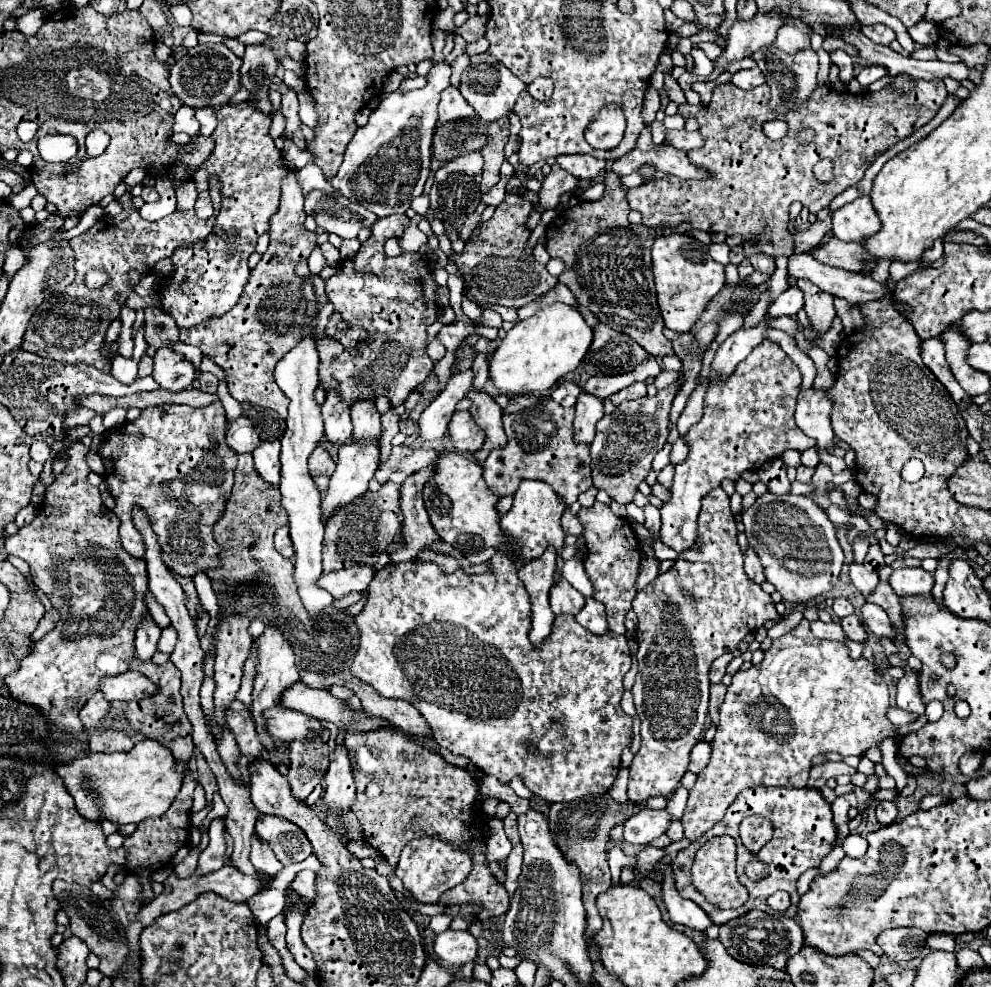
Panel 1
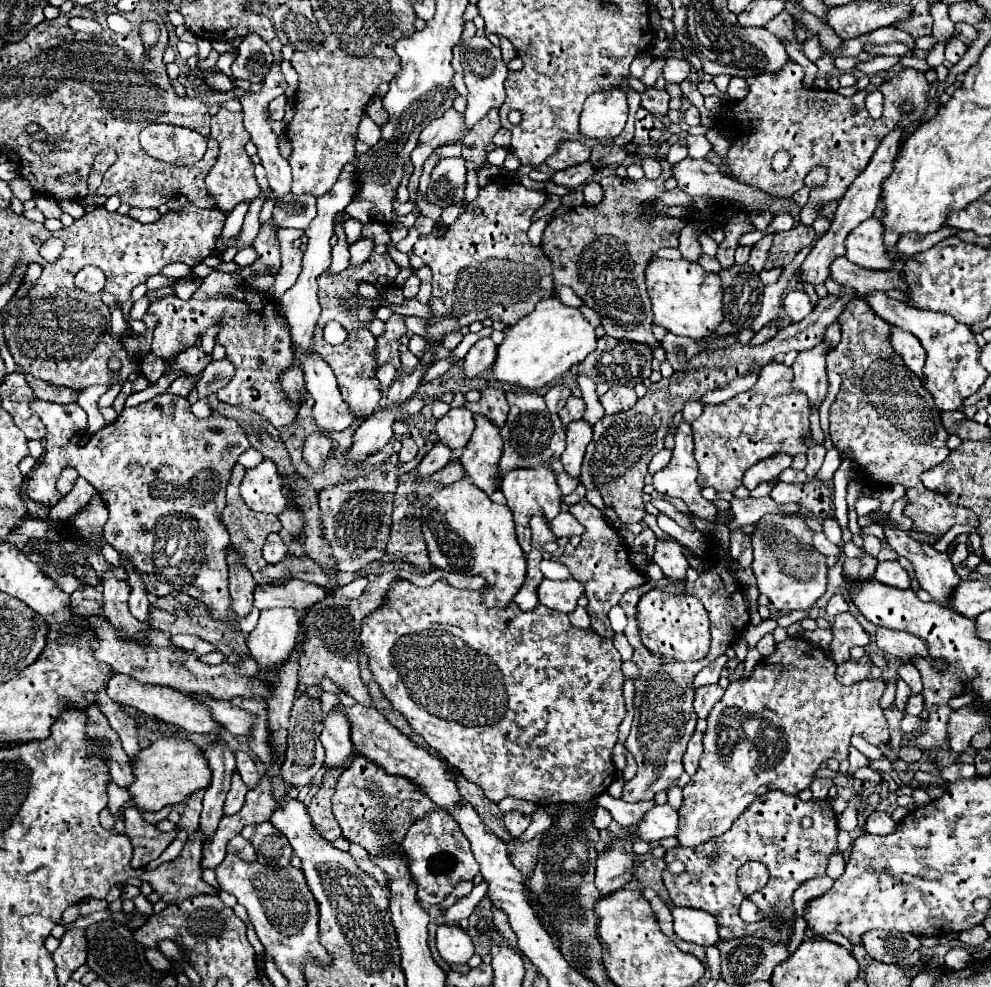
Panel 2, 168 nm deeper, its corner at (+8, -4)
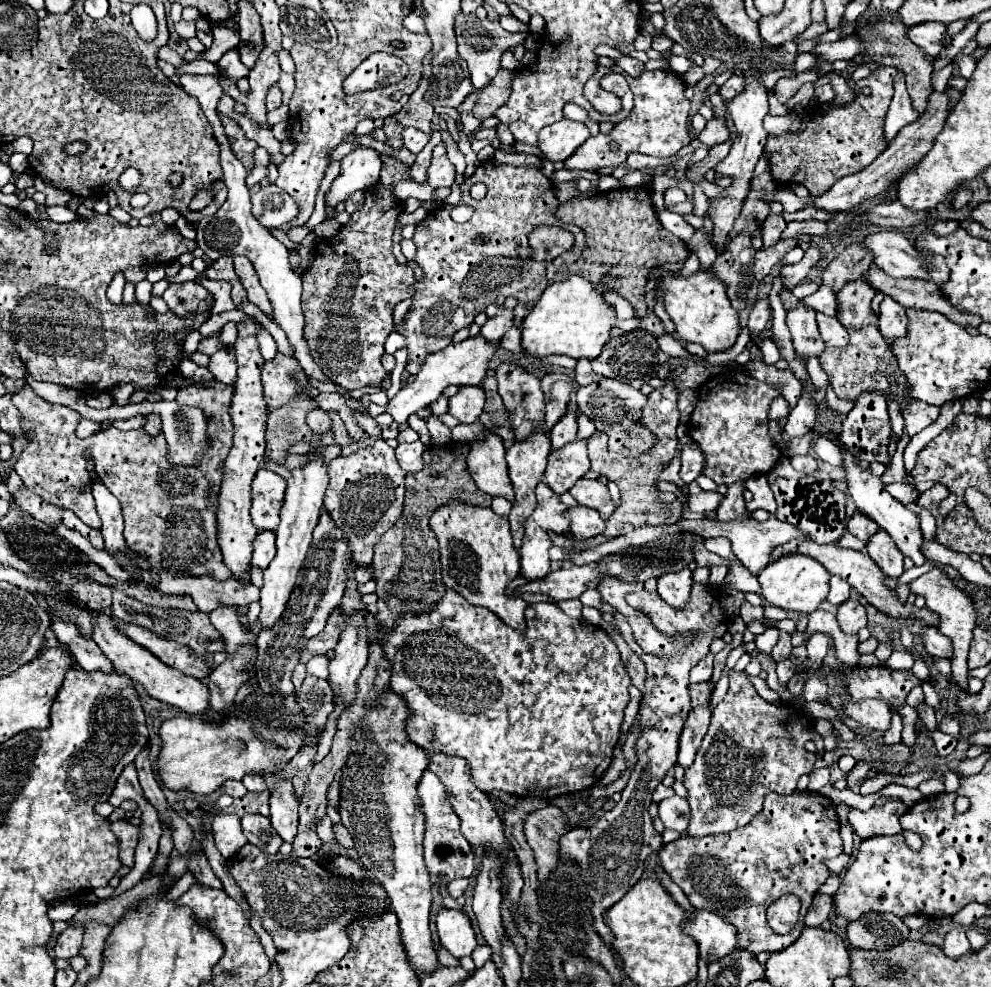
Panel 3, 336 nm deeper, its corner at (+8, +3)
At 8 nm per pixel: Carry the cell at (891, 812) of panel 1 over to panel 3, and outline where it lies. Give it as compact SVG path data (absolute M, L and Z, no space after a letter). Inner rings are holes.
M886 801L884 805L874 805L868 811L850 808L848 823L860 839L870 839L876 835L896 835L902 831L898 819L906 811L902 801Z

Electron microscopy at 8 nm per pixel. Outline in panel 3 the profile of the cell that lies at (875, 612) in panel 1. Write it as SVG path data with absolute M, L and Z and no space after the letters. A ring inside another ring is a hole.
M926 627L922 641L924 641L924 649L930 655L940 657L940 659L950 659L950 655L952 655L950 639L946 639L946 635L942 635L936 627Z

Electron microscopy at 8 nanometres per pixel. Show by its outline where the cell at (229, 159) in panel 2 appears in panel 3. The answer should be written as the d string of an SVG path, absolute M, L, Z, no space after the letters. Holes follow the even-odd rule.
M220 115L220 117L222 117L222 123L224 123L224 129L226 129L226 135L228 135L228 139L230 139L230 145L232 145L234 155L236 155L240 161L246 161L246 167L252 169L252 165L254 165L252 153L254 153L254 149L258 147L258 143L252 141L252 139L248 139L248 137L244 135L244 131L240 129L240 125L238 125L234 119L230 119L230 117L226 117L226 115Z

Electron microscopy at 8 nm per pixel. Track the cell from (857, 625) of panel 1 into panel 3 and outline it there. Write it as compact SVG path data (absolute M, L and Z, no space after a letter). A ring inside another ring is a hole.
M844 601L840 607L838 607L838 623L840 623L840 629L844 633L850 633L850 635L856 635L862 627L866 627L868 619L866 619L866 609L858 603L858 601Z

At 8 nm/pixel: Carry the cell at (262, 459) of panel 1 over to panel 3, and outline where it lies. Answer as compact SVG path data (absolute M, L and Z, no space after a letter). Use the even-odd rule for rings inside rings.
M260 469L252 483L252 523L260 531L276 531L286 481L268 469Z

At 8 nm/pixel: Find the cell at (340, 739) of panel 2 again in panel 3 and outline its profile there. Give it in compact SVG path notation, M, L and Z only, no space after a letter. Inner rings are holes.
M362 611L346 617L346 629L340 633L334 653L328 683L340 693L344 705L348 707L356 695L356 679L368 659L368 629Z

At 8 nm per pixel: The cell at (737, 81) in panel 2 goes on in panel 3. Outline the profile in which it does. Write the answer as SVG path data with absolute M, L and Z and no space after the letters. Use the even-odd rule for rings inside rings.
M732 75L724 85L720 85L720 95L722 95L722 99L732 99L732 97L736 97L742 89L744 89L744 77Z

